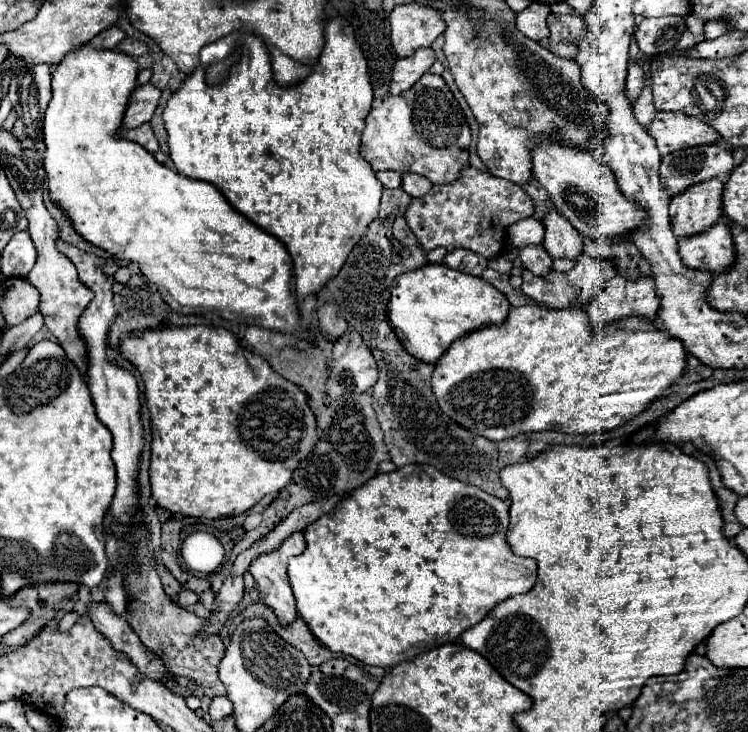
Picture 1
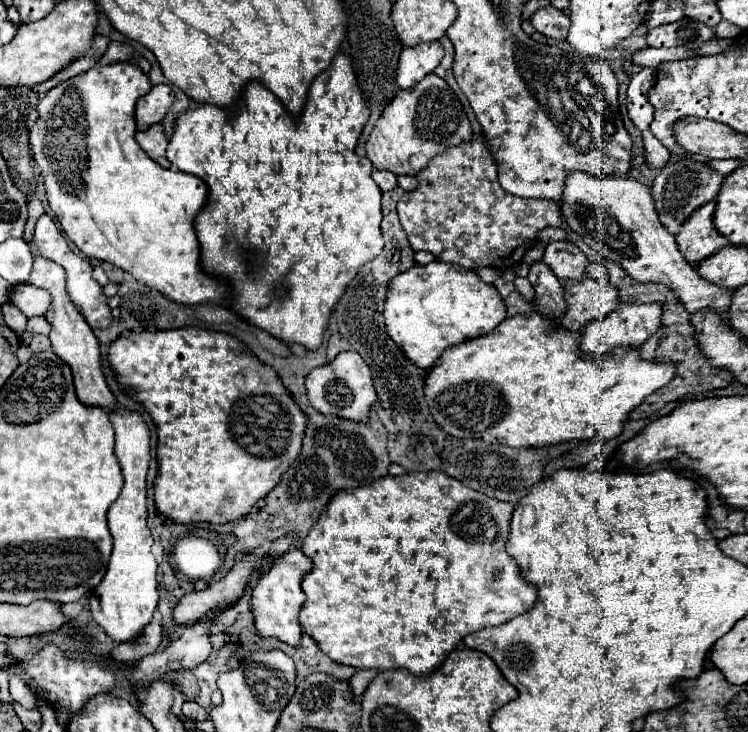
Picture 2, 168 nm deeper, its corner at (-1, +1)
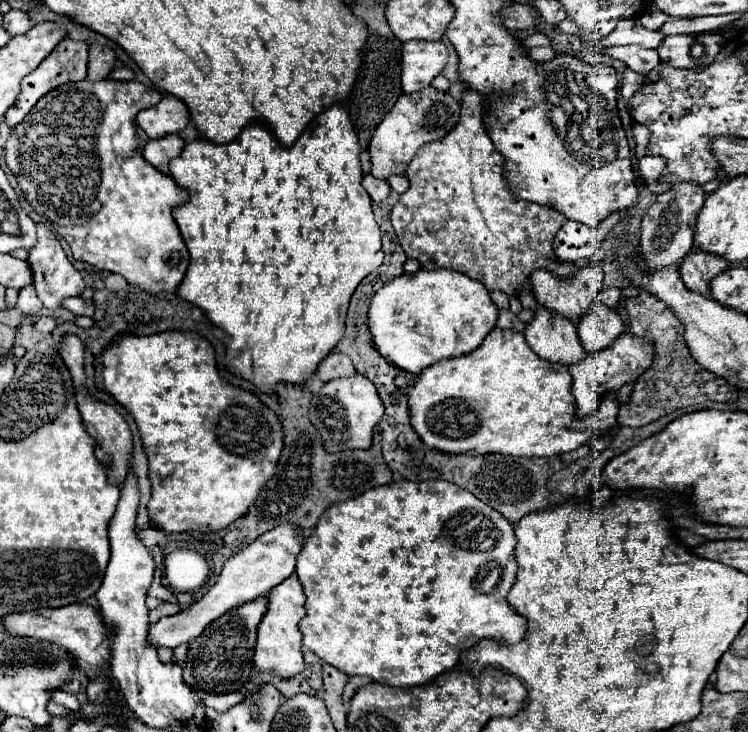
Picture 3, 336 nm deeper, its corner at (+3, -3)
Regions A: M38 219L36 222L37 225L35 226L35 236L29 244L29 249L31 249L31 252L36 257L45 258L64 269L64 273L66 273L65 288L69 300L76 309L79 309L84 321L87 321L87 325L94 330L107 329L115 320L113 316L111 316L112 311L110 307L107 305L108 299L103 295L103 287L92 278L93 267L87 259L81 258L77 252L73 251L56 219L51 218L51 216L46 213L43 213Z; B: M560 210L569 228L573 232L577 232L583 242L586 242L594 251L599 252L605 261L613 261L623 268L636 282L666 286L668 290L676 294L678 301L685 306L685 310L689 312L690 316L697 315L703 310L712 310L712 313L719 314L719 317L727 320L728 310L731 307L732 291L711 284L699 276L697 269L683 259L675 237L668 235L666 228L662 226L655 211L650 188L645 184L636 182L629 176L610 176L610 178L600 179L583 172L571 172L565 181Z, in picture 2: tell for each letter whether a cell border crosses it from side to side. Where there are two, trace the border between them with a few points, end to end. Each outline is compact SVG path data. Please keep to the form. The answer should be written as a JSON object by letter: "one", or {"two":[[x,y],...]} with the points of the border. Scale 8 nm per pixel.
{"A":"one","B":"one"}

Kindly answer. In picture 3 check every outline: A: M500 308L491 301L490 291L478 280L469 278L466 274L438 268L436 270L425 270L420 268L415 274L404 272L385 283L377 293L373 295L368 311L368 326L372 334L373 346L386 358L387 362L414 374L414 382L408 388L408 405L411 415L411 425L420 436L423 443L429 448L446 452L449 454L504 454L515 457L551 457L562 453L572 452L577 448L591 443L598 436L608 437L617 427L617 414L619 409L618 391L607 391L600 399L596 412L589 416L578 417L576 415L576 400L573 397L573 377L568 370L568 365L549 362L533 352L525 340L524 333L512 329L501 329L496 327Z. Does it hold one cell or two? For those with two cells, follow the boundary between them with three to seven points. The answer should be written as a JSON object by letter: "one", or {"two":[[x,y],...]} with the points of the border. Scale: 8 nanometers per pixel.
{"A":{"two":[[495,326],[480,344],[471,351],[435,361],[415,376]]}}

